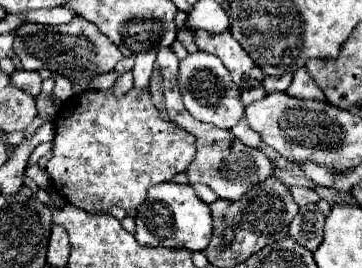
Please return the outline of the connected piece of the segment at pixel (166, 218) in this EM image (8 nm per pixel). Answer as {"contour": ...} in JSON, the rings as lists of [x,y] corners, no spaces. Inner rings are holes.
{"contour":[[[163,182],[147,192],[147,200],[137,208],[137,232],[135,238],[139,244],[147,246],[165,246],[165,248],[187,248],[191,252],[205,250],[213,232],[211,208],[197,198],[195,190],[187,184]]]}

